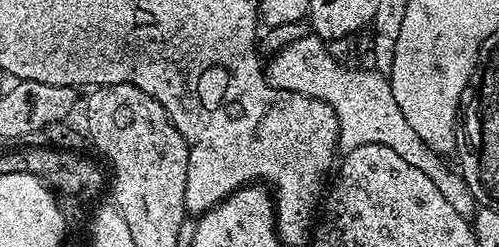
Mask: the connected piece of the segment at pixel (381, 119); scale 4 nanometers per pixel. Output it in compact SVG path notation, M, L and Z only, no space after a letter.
M306 35L289 41L270 61L267 61L270 74L277 73L275 84L283 91L295 91L305 98L319 99L327 103L335 111L341 128L341 141L346 150L363 147L367 143L379 143L383 147L391 147L403 160L411 163L411 167L419 167L439 192L443 199L459 211L459 215L472 218L479 205L474 201L471 191L460 172L448 165L442 154L435 152L419 134L407 123L403 111L399 111L399 103L395 103L393 88L389 85L386 74L377 72L372 67L346 67L329 54L329 47L320 37Z

